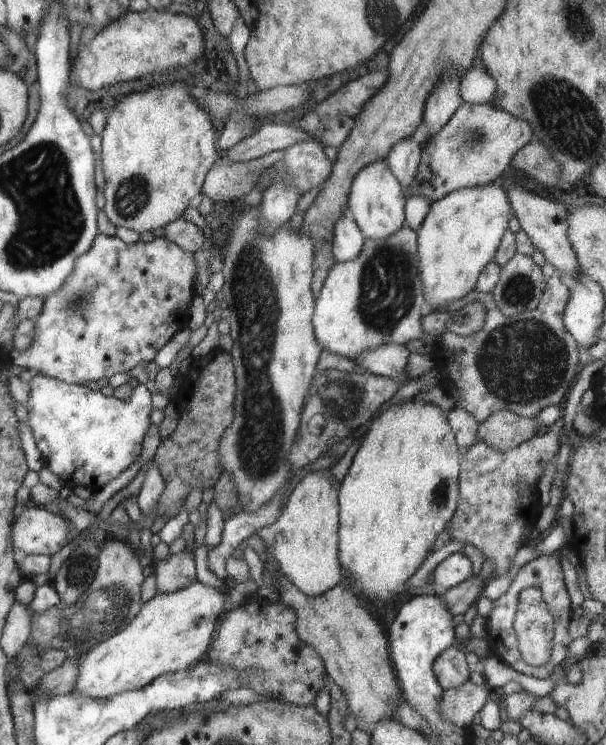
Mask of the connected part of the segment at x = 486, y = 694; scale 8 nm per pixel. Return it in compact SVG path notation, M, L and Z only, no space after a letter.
M468 679L456 688L443 690L438 708L444 720L467 729L490 696L491 689L488 686L478 686Z

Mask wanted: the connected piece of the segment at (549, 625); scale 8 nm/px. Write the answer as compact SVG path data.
M536 587L520 591L513 622L522 660L530 666L544 666L553 649L554 620Z

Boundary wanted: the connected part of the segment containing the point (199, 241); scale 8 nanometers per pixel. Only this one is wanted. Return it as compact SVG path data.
M184 216L164 226L164 232L163 237L166 240L174 242L184 252L189 253L200 251L207 236L196 224L187 221Z

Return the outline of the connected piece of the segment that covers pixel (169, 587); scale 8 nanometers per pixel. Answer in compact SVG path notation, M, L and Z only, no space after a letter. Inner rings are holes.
M190 549L178 554L168 554L165 559L155 560L153 565L158 593L182 590L197 580L196 562Z

